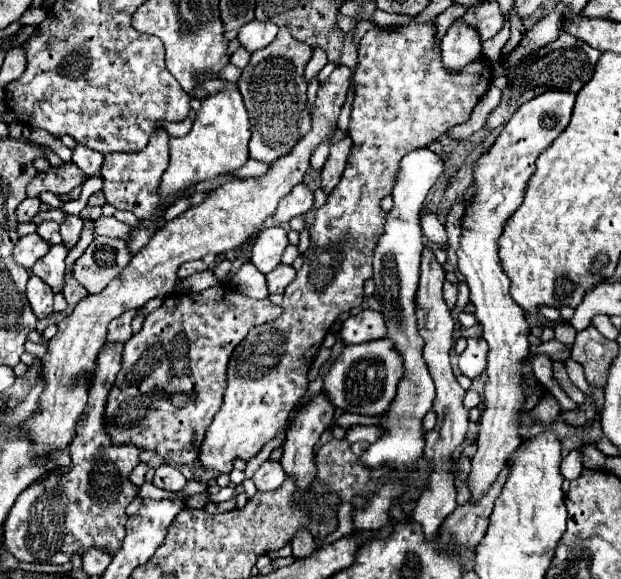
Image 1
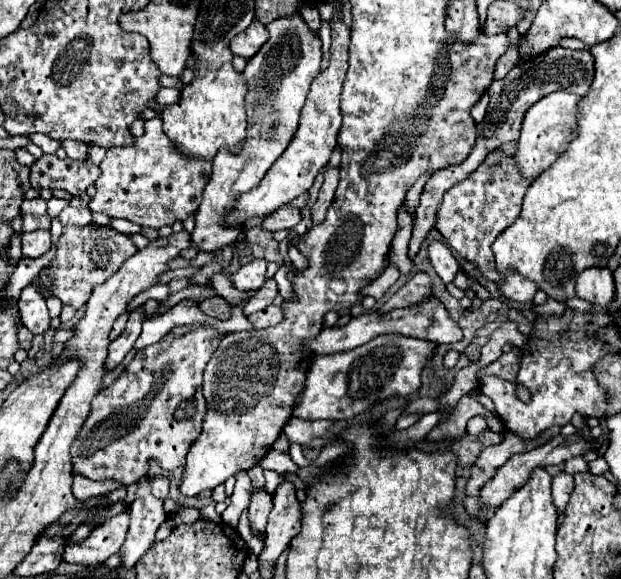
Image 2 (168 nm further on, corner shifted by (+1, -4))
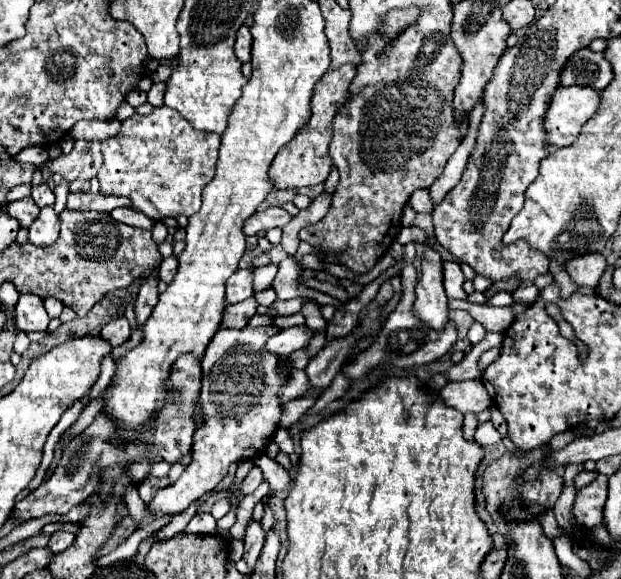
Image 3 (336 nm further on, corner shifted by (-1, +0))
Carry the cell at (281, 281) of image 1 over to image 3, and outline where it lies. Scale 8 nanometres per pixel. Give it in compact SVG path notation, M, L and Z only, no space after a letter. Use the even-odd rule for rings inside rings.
M253 296L249 300L227 306L221 326L225 326L225 328L245 328L249 318L257 314L257 308L259 308L259 304L257 304L257 300Z

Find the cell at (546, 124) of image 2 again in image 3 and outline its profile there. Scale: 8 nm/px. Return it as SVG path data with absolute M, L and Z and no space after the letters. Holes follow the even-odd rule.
M589 86L557 88L545 112L547 146L551 150L571 146L583 124L595 114L599 106L599 92Z

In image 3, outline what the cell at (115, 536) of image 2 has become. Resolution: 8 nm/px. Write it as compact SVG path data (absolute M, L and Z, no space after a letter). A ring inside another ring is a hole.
M55 532L49 540L49 548L53 550L53 554L61 554L73 544L73 540L75 540L75 534L71 532Z

